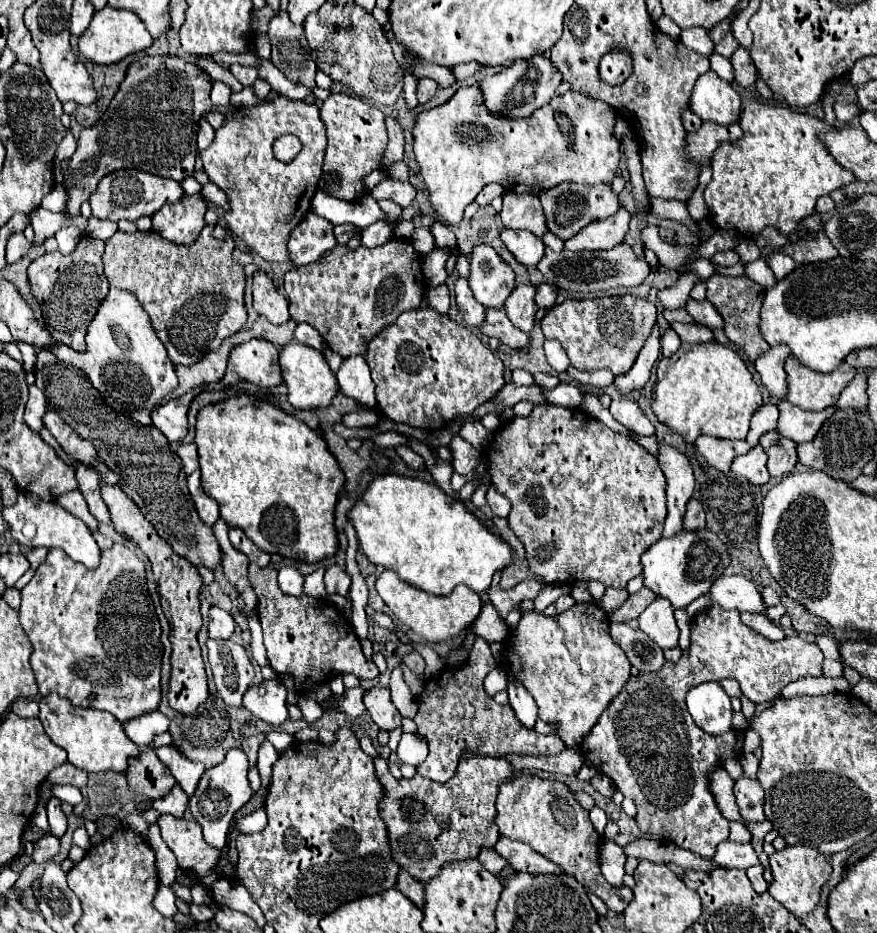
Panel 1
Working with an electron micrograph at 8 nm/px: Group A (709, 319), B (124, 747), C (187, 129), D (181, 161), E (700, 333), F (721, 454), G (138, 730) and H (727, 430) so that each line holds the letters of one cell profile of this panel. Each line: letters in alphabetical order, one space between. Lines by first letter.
A
B
C D
E
F
G
H

